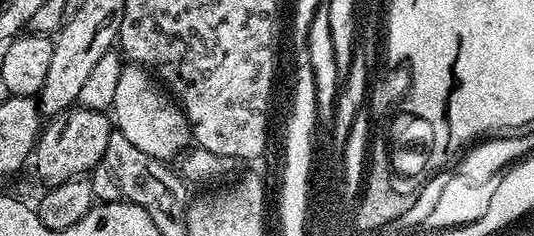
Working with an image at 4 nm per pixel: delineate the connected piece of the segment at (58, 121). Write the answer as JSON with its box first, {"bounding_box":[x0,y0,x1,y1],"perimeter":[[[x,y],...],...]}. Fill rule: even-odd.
{"bounding_box":[36,107,112,187],"perimeter":[[[75,107],[66,109],[59,117],[49,118],[38,135],[36,161],[38,157],[38,177],[43,186],[49,187],[68,183],[77,177],[86,177],[89,169],[103,164],[102,156],[108,147],[112,132],[112,121],[106,113]]]}

